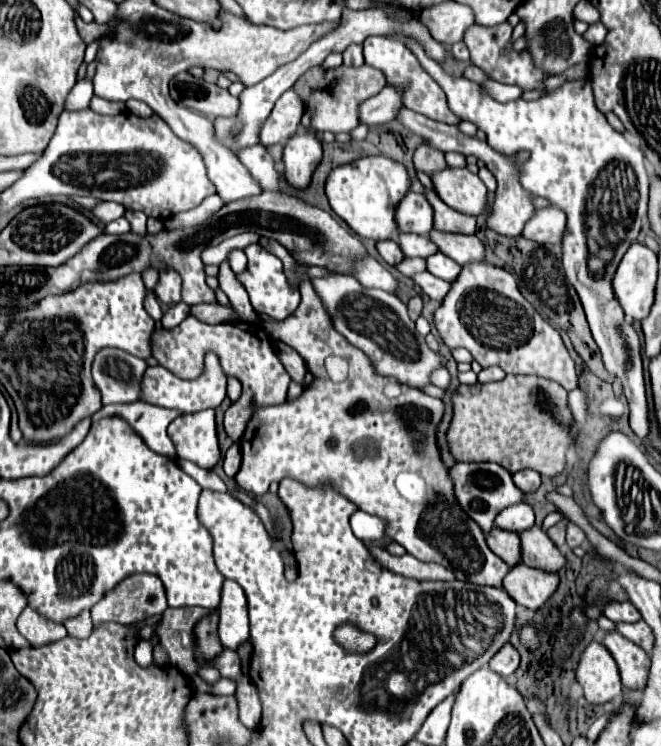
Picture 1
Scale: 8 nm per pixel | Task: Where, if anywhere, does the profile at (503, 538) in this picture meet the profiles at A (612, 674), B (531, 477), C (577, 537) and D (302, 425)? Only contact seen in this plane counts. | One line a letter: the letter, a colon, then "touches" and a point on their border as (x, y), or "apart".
A: apart
B: apart
C: apart
D: touches (495, 553)

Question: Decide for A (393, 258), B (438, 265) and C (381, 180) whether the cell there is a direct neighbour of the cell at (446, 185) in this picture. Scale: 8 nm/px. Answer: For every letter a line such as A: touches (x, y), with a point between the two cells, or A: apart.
A: apart
B: apart
C: apart

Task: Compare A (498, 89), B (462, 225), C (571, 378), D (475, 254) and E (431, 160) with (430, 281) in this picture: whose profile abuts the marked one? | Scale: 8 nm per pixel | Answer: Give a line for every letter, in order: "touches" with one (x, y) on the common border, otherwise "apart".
A: apart
B: apart
C: touches (445, 293)
D: apart
E: apart

